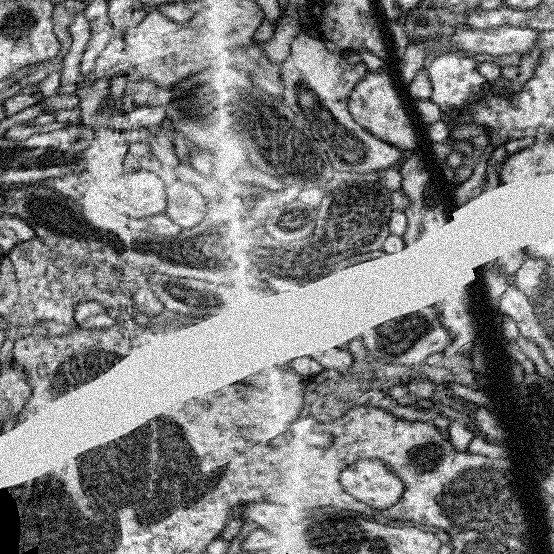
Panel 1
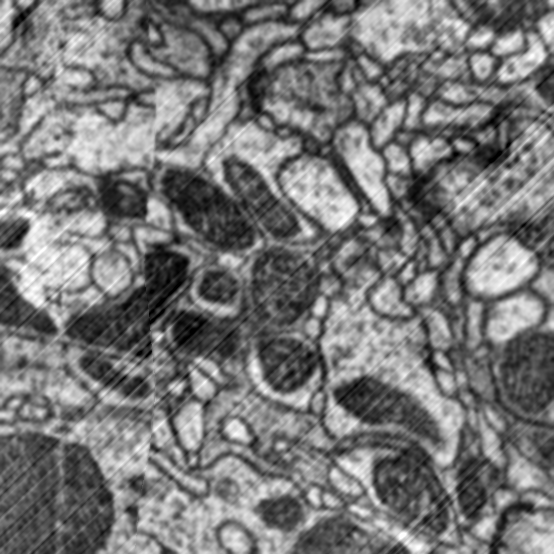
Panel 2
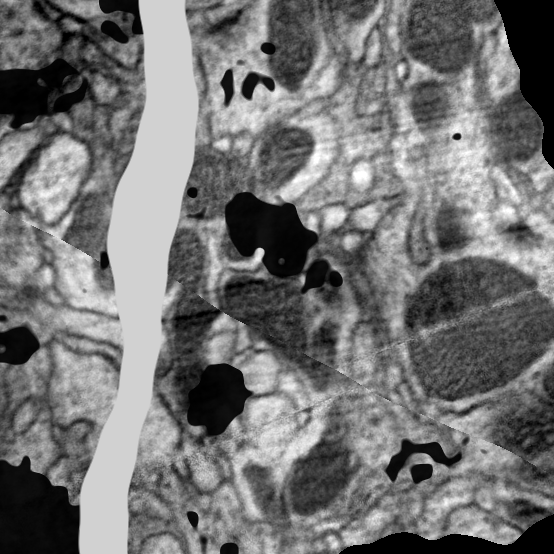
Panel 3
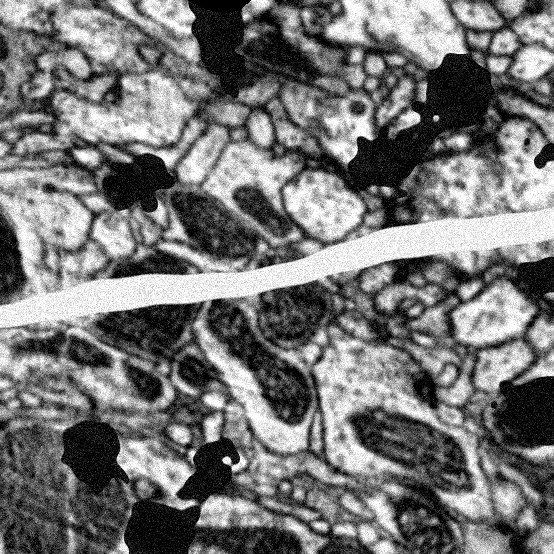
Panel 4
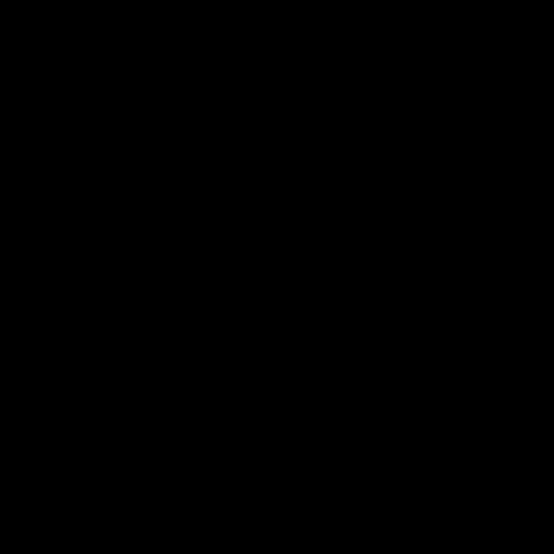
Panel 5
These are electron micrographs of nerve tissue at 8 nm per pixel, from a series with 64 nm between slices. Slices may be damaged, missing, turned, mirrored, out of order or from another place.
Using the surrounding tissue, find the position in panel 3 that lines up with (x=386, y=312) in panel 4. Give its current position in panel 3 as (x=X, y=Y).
(x=124, y=91)

